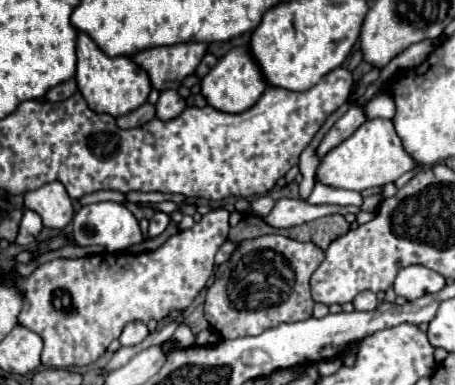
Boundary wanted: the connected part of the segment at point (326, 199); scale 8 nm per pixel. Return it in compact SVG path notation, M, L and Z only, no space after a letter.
M322 183L314 185L314 191L308 199L310 205L362 205L362 195L356 191L334 191L332 187L322 187Z

